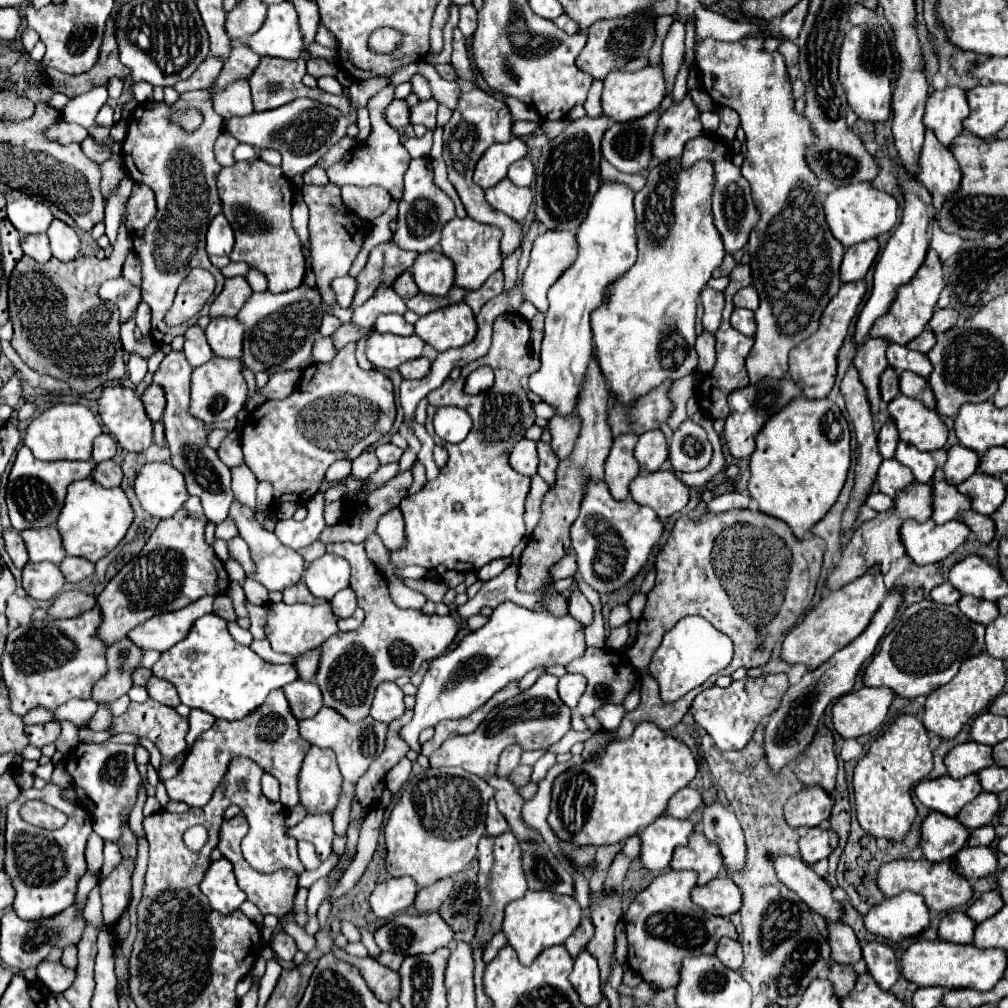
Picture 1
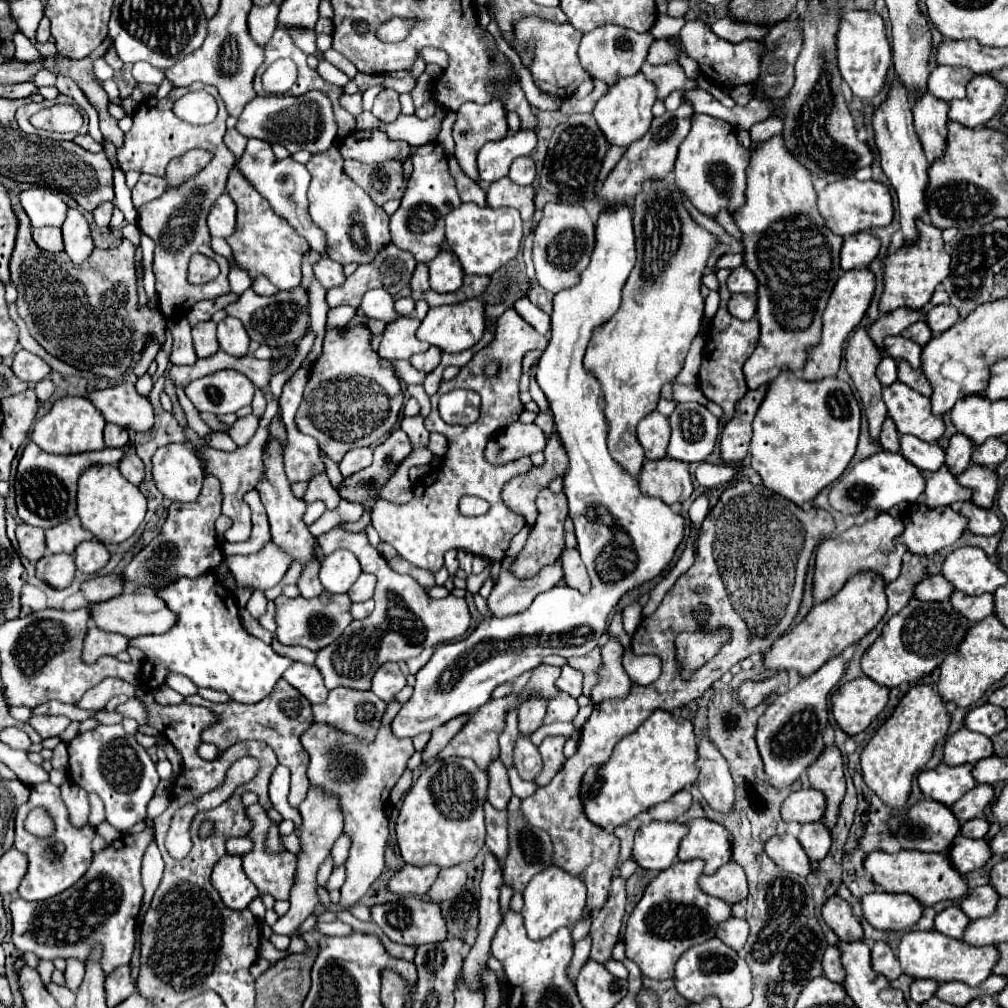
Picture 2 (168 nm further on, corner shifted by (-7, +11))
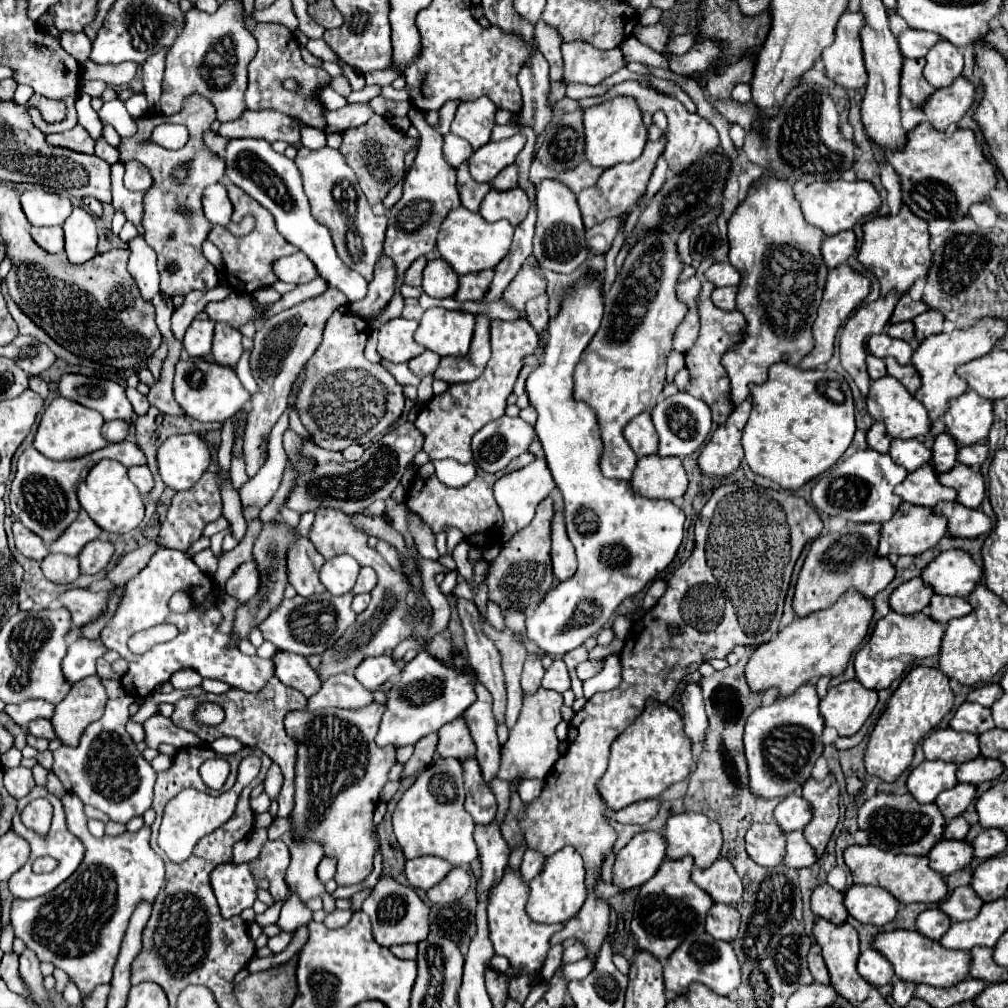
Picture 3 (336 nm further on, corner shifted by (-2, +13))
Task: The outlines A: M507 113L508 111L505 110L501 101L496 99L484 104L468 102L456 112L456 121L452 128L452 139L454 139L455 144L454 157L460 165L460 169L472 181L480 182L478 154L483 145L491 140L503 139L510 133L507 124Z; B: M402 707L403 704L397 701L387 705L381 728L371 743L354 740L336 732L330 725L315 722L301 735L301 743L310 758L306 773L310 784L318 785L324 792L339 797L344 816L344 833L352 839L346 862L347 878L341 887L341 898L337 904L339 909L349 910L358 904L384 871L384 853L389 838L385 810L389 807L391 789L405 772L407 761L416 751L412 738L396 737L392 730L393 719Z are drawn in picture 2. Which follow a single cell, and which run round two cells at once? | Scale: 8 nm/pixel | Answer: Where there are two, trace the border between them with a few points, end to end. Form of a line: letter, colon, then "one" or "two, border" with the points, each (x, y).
A: one
B: one

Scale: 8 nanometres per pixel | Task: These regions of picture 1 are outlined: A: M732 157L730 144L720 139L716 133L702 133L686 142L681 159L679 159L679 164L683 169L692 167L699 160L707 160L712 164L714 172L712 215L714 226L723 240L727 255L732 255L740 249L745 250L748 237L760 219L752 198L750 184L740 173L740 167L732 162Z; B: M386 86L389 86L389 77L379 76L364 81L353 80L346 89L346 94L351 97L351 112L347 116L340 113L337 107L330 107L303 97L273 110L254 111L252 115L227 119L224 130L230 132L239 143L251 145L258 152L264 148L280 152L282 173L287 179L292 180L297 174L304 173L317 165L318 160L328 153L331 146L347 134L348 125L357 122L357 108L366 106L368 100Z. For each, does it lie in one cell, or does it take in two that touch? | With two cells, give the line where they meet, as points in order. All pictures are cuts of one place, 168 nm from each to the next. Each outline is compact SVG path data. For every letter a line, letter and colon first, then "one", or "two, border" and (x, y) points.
A: one
B: one

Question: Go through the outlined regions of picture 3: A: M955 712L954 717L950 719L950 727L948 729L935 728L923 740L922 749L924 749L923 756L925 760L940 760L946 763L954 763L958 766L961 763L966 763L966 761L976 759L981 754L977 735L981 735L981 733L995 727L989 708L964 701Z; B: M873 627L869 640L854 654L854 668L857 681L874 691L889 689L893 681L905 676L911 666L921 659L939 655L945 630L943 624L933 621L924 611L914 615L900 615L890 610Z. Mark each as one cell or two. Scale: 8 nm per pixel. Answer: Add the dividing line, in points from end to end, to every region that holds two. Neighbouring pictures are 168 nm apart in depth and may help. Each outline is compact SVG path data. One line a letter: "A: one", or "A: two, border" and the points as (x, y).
A: two, border (948, 728), (962, 731), (976, 735)
B: one

